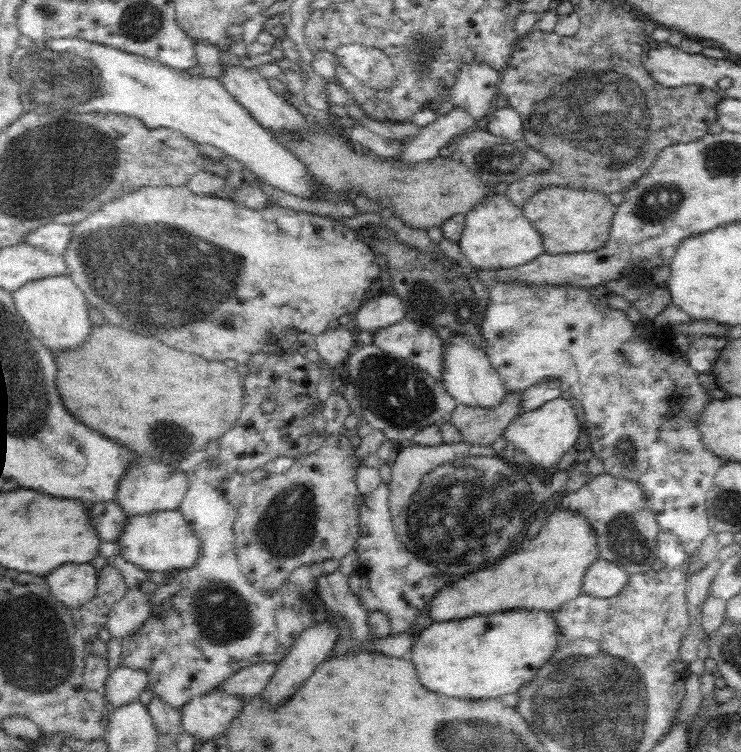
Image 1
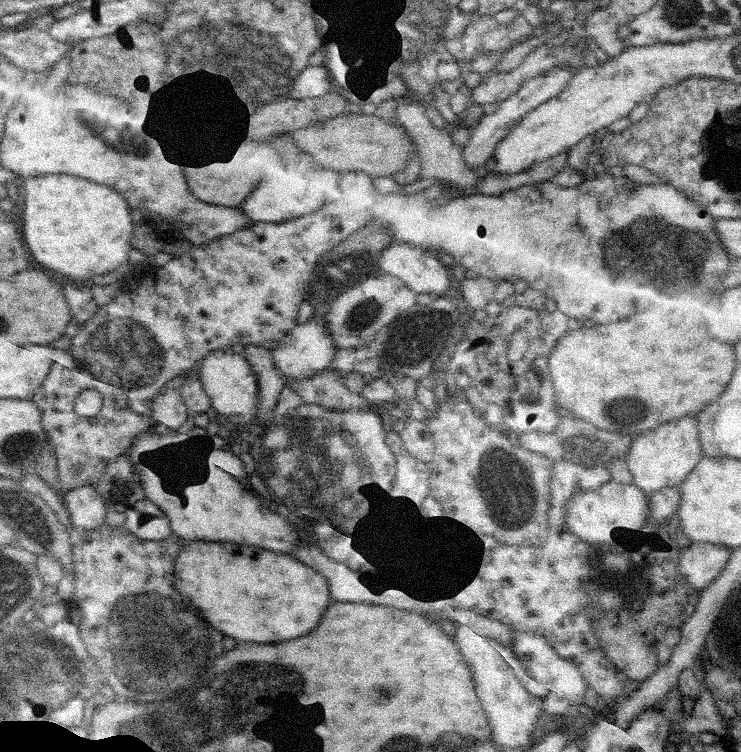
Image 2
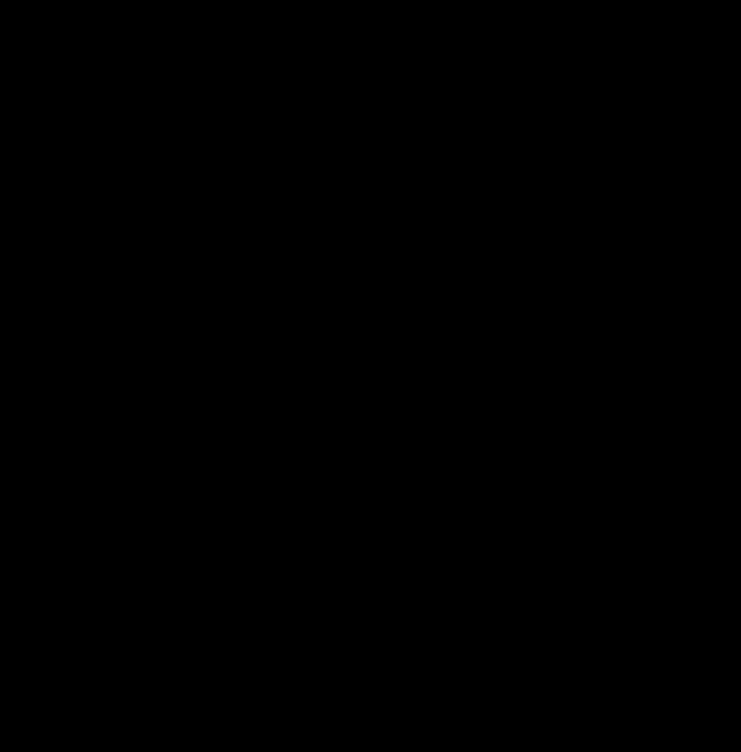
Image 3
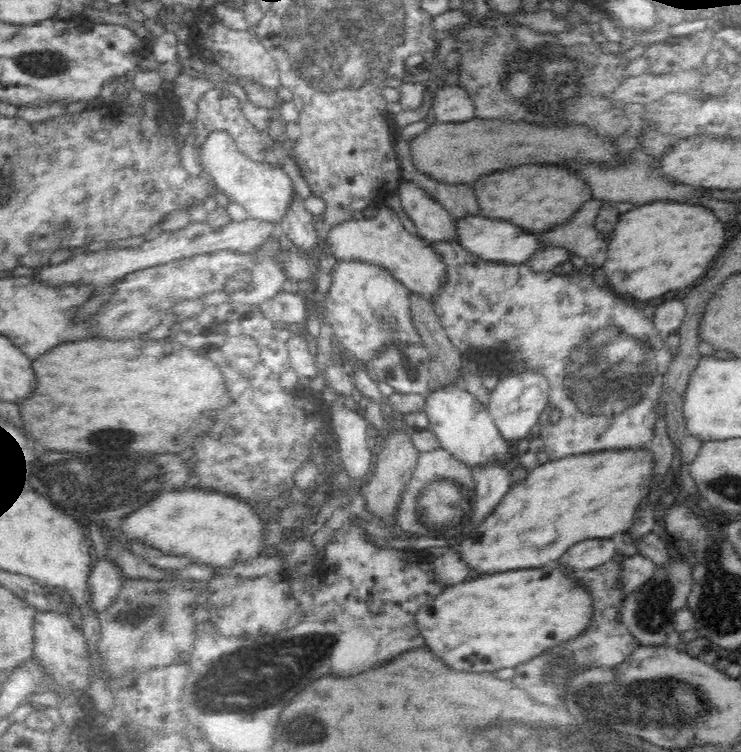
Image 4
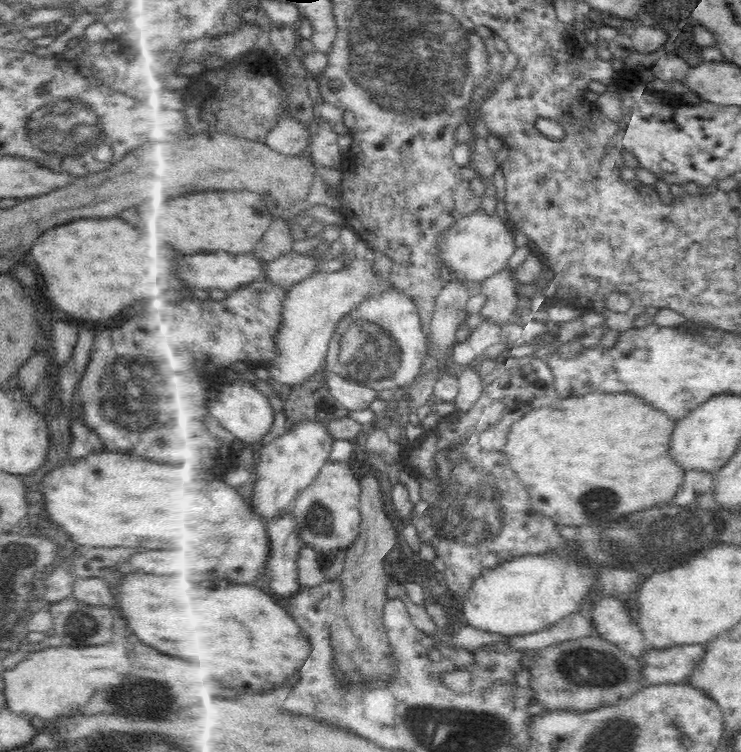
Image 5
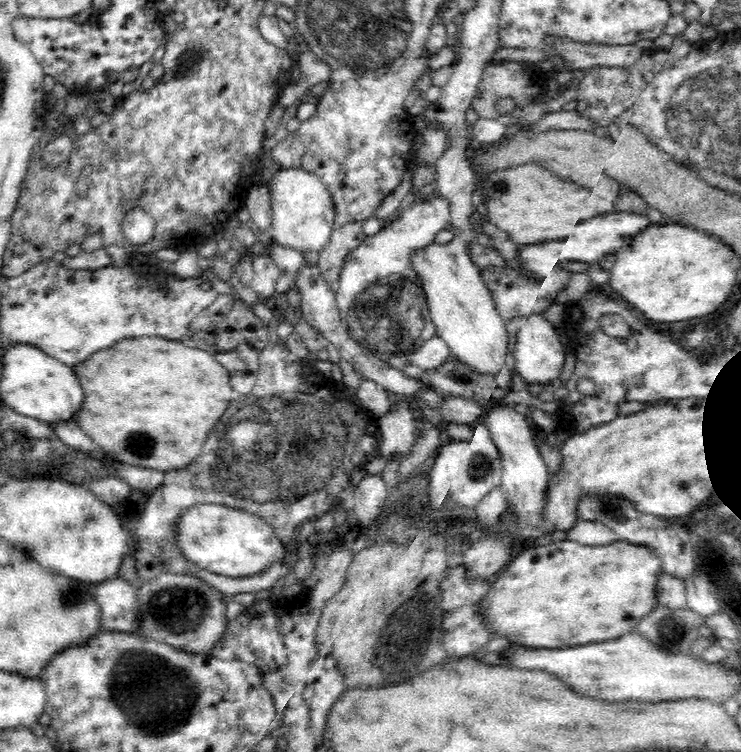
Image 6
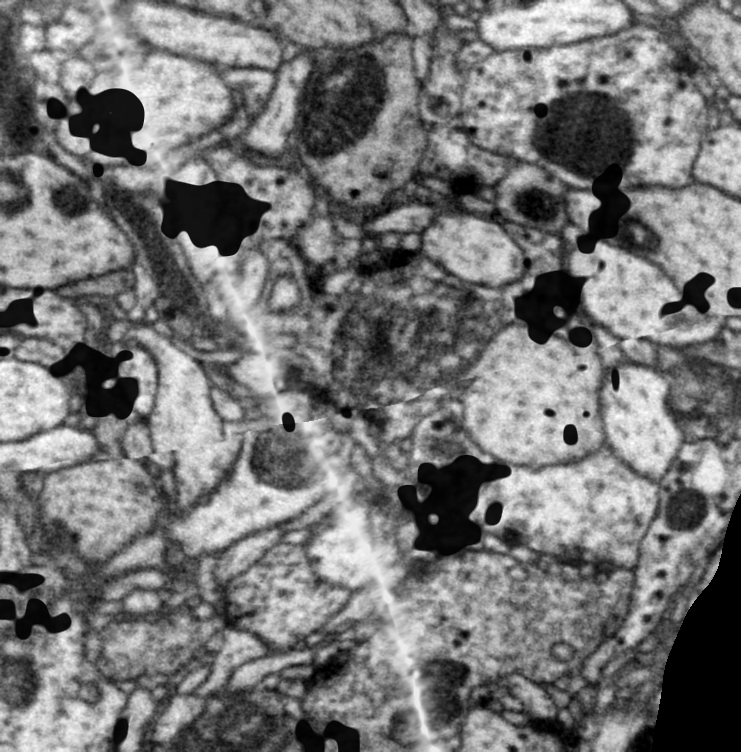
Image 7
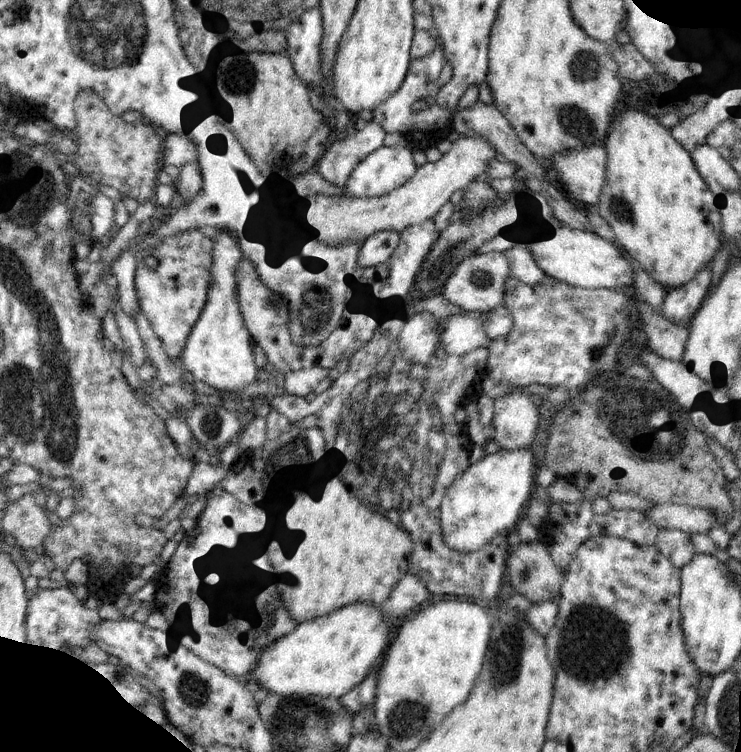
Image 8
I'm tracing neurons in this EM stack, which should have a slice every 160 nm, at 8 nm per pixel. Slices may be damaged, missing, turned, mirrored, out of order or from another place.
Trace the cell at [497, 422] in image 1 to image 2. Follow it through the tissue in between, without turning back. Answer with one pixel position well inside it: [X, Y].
[328, 389]

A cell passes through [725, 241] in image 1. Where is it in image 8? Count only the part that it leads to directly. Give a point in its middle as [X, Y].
[372, 61]

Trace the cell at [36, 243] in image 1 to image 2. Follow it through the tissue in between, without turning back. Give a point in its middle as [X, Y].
[740, 238]

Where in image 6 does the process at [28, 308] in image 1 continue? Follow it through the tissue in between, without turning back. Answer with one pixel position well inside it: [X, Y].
[35, 385]

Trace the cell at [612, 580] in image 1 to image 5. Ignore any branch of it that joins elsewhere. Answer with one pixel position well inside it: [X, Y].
[166, 562]

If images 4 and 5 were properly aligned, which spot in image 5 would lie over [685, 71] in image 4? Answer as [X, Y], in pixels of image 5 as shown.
[105, 79]

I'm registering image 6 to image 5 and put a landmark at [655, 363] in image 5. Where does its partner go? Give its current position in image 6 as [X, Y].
[90, 304]

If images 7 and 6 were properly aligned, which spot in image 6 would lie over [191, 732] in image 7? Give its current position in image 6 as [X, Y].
[413, 13]

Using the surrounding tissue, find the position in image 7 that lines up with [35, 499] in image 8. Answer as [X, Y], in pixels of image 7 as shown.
[502, 698]

